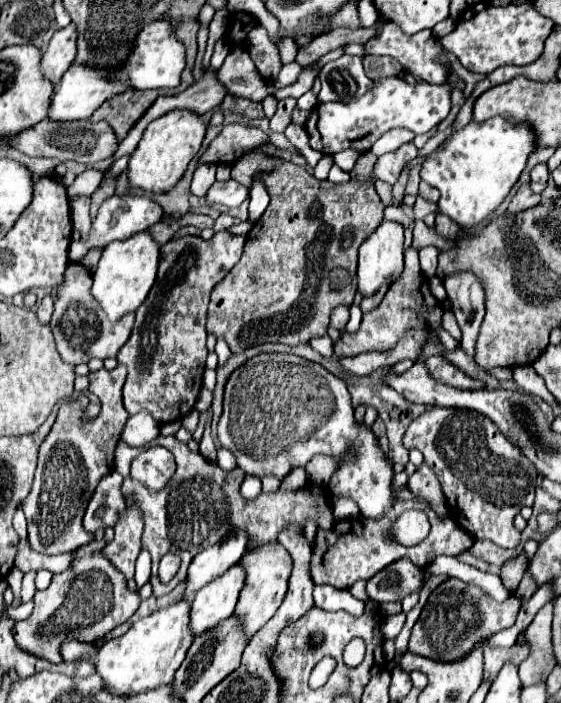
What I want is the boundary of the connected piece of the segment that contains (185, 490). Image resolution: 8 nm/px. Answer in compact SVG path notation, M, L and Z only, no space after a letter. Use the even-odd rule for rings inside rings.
M158 436L148 446L154 446L154 444L172 450L172 454L176 458L176 474L172 476L172 482L166 484L166 488L152 492L144 484L134 482L130 478L130 464L142 450L128 446L124 440L120 440L116 446L114 470L124 476L122 492L136 494L140 510L144 510L142 546L152 554L150 584L154 588L156 598L168 594L176 584L186 580L188 564L200 550L208 548L214 542L222 542L236 528L246 530L248 538L254 540L258 546L266 546L268 542L276 542L278 532L284 530L284 526L288 526L288 522L298 522L302 528L304 520L312 518L324 530L334 526L334 516L332 516L332 510L328 504L330 492L326 486L308 484L306 488L300 488L296 492L284 492L284 490L276 490L272 494L260 492L258 498L246 500L240 496L240 484L246 476L240 468L236 468L232 472L224 472L220 466L208 462L202 454L190 452L190 448L182 442L178 442L174 436ZM168 552L176 552L182 558L182 568L168 584L162 584L158 580L158 562Z

